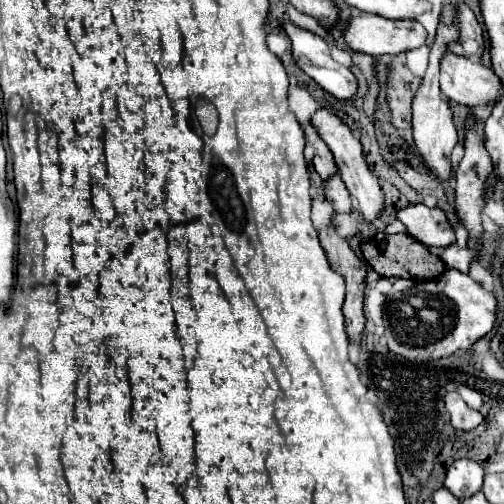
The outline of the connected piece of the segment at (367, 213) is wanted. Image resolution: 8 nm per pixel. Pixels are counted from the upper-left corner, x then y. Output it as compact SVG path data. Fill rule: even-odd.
M320 107L320 109L312 115L310 123L318 129L320 139L322 139L322 141L328 145L328 149L332 151L332 155L334 155L334 159L336 159L336 163L338 163L338 169L340 169L340 177L342 177L342 181L346 183L350 195L356 199L358 211L362 213L364 221L372 225L372 223L382 215L382 209L384 209L384 191L382 191L382 187L380 187L380 183L378 183L378 177L372 173L372 169L370 169L368 163L366 163L366 157L364 157L364 153L362 153L362 143L352 135L352 131L348 129L348 125L346 125L344 121L340 121L340 117L334 115L330 109Z

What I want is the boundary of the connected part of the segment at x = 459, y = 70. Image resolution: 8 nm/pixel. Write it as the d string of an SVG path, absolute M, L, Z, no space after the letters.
M448 53L440 63L440 89L466 107L494 105L502 95L502 81L482 63Z

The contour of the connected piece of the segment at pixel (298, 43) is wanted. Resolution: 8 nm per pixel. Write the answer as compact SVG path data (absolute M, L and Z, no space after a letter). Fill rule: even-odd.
M284 23L284 29L286 29L286 33L288 33L290 41L292 41L294 59L298 63L298 67L306 75L310 75L324 91L328 91L336 99L348 101L348 99L352 99L356 95L356 91L358 91L358 79L354 77L354 73L348 67L344 67L342 63L338 63L338 61L332 59L332 53L330 53L330 49L328 49L328 45L326 45L326 41L322 37L318 37L318 35L306 31L306 29L300 29L300 27L292 25L292 23Z

